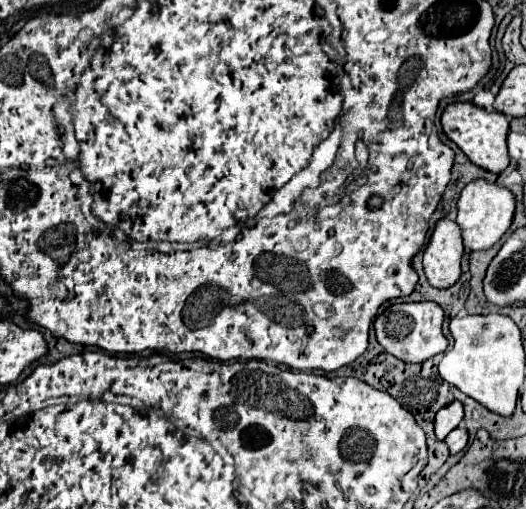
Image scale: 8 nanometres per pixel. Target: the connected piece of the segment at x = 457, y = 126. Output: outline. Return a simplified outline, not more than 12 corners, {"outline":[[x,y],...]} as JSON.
{"outline":[[473,103],[445,109],[445,135],[473,165],[509,165],[509,119]]}

